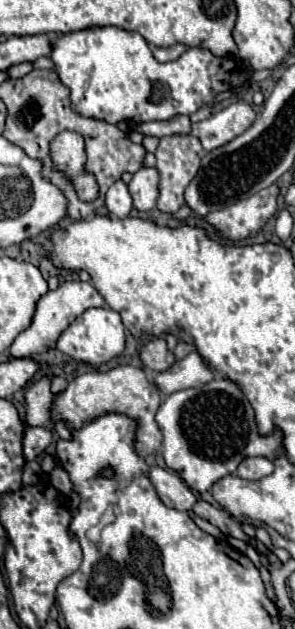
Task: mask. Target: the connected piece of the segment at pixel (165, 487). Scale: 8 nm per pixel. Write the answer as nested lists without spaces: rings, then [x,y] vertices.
[[[154,465],[154,467],[150,467],[148,475],[150,475],[150,481],[154,483],[158,497],[162,499],[162,503],[166,507],[172,507],[178,511],[192,509],[192,505],[196,503],[196,497],[190,491],[190,487],[176,473],[170,473],[170,471]]]

